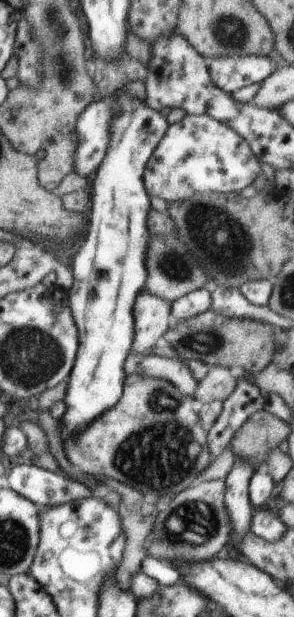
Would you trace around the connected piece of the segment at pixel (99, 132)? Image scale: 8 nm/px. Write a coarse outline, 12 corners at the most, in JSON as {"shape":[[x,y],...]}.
{"shape":[[116,95],[92,101],[76,125],[74,173],[98,171],[110,143]]}

